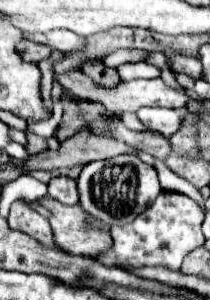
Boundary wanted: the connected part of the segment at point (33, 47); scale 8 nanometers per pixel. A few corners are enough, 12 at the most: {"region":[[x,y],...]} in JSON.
{"region":[[24,39],[18,43],[18,53],[26,61],[40,63],[50,57],[48,45],[36,45]]}

